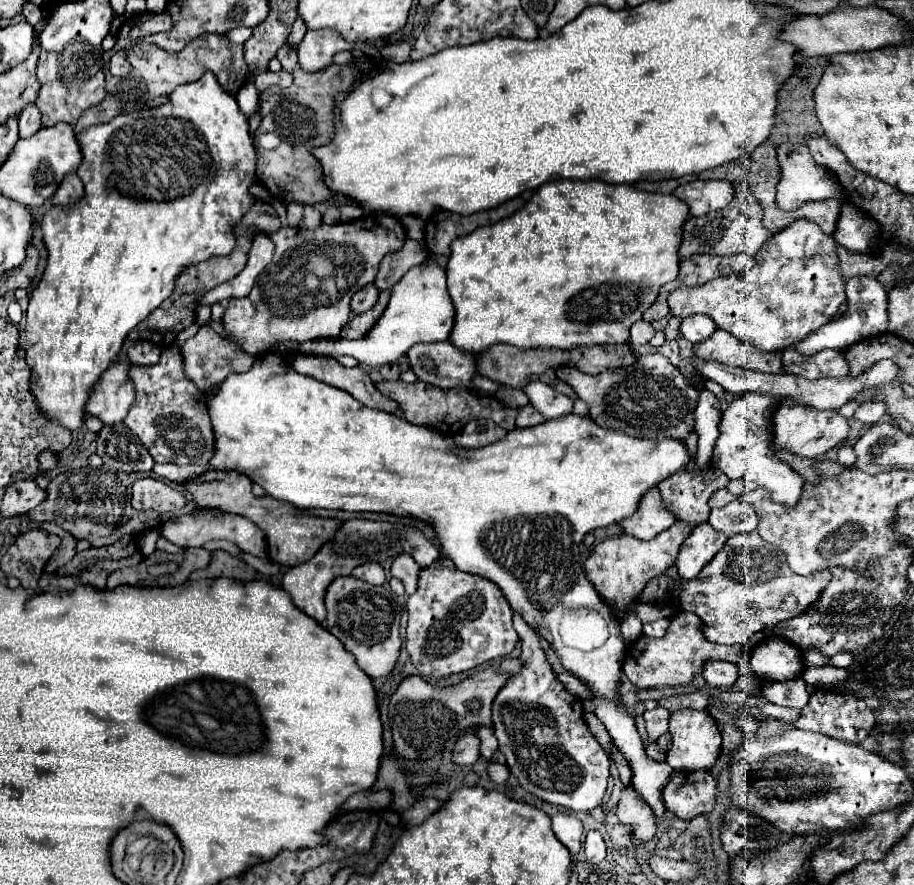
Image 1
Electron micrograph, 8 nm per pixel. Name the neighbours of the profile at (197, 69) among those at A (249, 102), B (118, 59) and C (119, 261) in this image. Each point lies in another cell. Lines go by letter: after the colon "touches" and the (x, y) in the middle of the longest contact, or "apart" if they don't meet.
A: touches (242, 87)
B: touches (129, 63)
C: touches (166, 101)

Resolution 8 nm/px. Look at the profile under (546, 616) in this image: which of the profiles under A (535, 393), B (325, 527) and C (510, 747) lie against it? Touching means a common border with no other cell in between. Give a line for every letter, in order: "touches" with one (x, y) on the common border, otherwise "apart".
A: touches (558, 417)
B: touches (232, 470)
C: touches (530, 625)

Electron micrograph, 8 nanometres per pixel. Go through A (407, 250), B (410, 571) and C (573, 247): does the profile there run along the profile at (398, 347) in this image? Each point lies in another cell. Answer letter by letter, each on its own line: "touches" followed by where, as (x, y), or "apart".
A: touches (407, 271)
B: apart
C: touches (452, 303)

